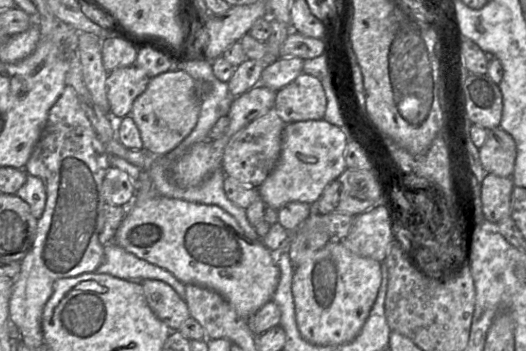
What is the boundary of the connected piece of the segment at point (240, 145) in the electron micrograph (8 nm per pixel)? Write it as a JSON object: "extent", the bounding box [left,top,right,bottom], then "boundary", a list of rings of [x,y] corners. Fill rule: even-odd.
{"extent":[222,107,285,189],"boundary":[[[273,107],[233,135],[225,147],[222,159],[222,169],[226,176],[236,179],[245,186],[258,189],[279,160],[285,125]]]}

